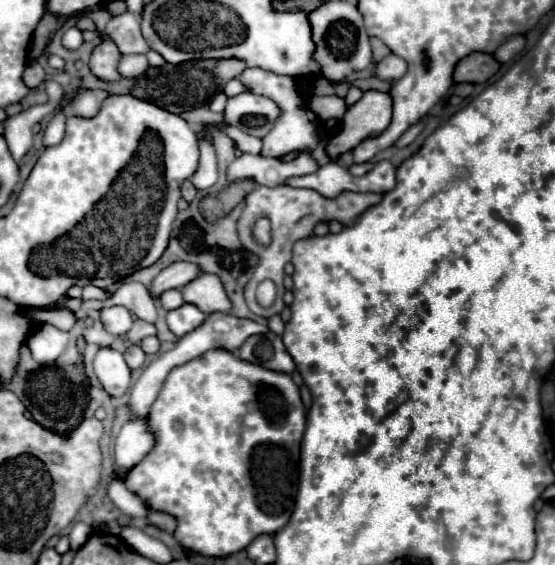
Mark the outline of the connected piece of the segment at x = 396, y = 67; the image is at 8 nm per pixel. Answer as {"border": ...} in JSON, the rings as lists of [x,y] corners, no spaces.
{"border":[[[395,54],[385,56],[375,68],[375,76],[381,80],[389,80],[389,82],[403,78],[405,72],[407,72],[407,62]]]}

